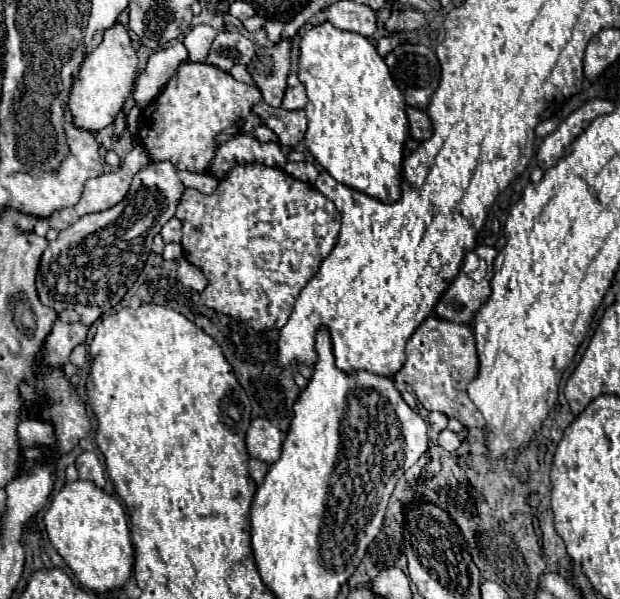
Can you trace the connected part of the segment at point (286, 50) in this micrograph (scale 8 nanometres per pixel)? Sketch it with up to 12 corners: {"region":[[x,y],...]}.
{"region":[[290,40],[262,48],[248,64],[268,106],[280,108]]}

